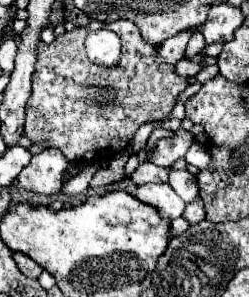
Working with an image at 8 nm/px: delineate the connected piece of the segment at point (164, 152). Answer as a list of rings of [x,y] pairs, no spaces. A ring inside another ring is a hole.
[[[180,128],[178,132],[174,132],[174,136],[162,138],[162,140],[156,142],[156,150],[154,150],[150,162],[168,168],[168,166],[172,166],[176,160],[184,158],[186,152],[188,152],[188,148],[190,148],[194,142],[196,142],[196,138],[194,138],[188,130]]]

